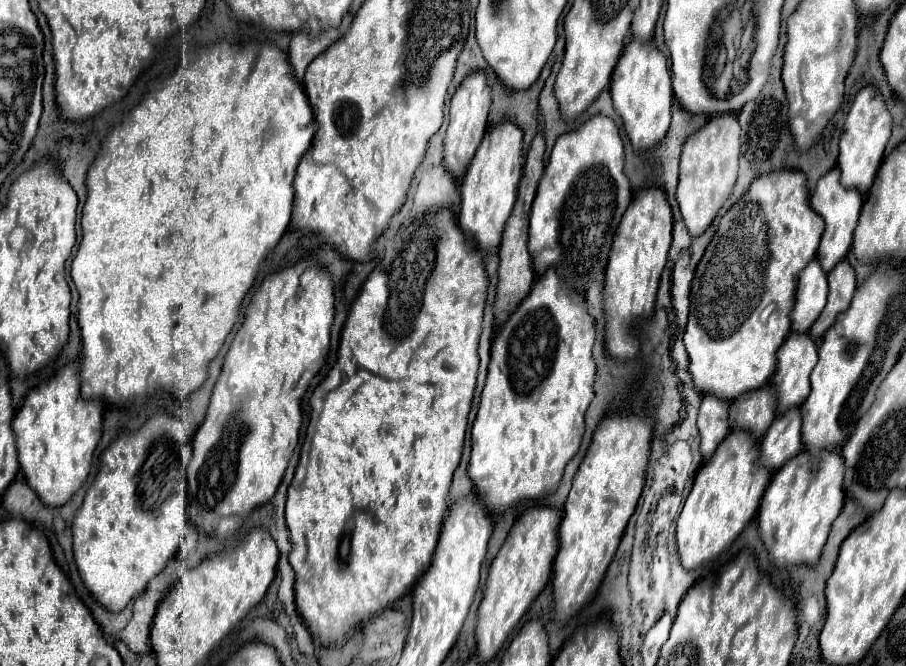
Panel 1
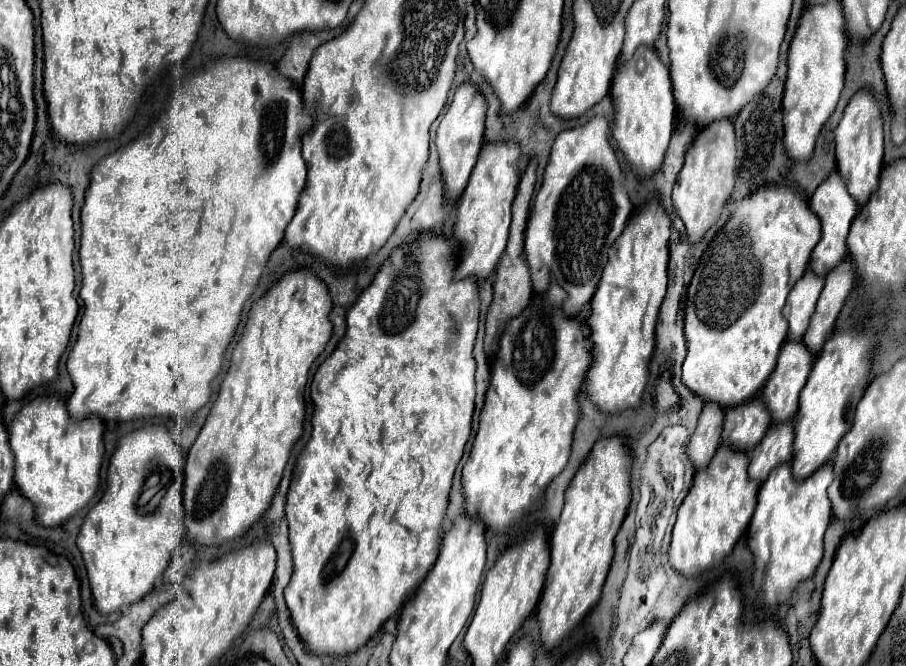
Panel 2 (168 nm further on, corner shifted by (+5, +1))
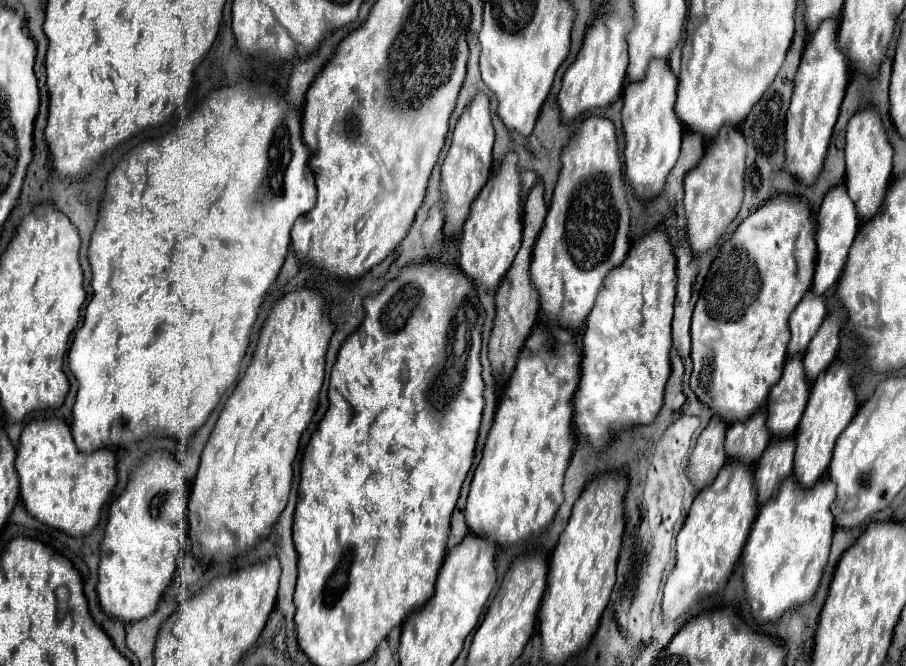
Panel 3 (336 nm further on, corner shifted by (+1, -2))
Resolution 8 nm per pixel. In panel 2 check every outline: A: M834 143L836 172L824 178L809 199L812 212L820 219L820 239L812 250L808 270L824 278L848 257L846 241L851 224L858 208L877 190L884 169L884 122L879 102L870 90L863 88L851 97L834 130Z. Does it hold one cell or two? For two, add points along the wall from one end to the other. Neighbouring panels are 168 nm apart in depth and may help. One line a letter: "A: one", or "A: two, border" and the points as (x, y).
A: two, border (836, 172), (846, 182), (847, 191), (859, 206)

